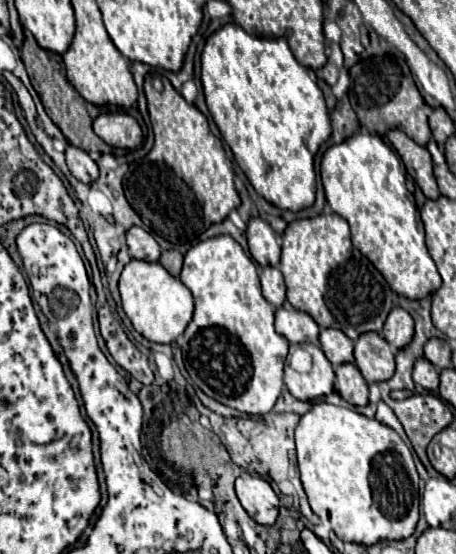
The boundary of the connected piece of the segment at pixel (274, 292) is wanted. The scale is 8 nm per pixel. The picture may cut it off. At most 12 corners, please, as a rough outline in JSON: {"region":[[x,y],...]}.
{"region":[[276,266],[262,268],[262,294],[276,308],[284,304],[284,278]]}

